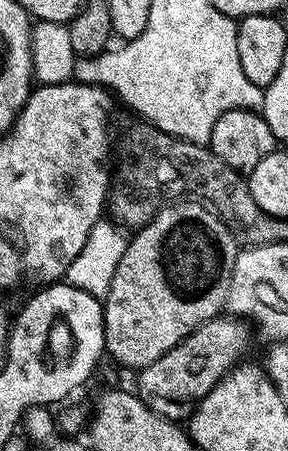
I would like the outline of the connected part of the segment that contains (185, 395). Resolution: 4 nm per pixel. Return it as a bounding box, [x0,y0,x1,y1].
[137,314,253,422]

